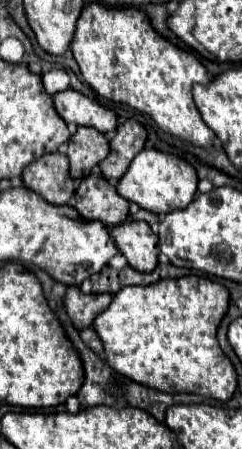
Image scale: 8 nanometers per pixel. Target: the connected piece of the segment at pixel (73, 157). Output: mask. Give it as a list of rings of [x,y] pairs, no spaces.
[[[79,127],[67,143],[67,157],[71,161],[71,177],[83,179],[109,155],[109,139],[93,127]]]

